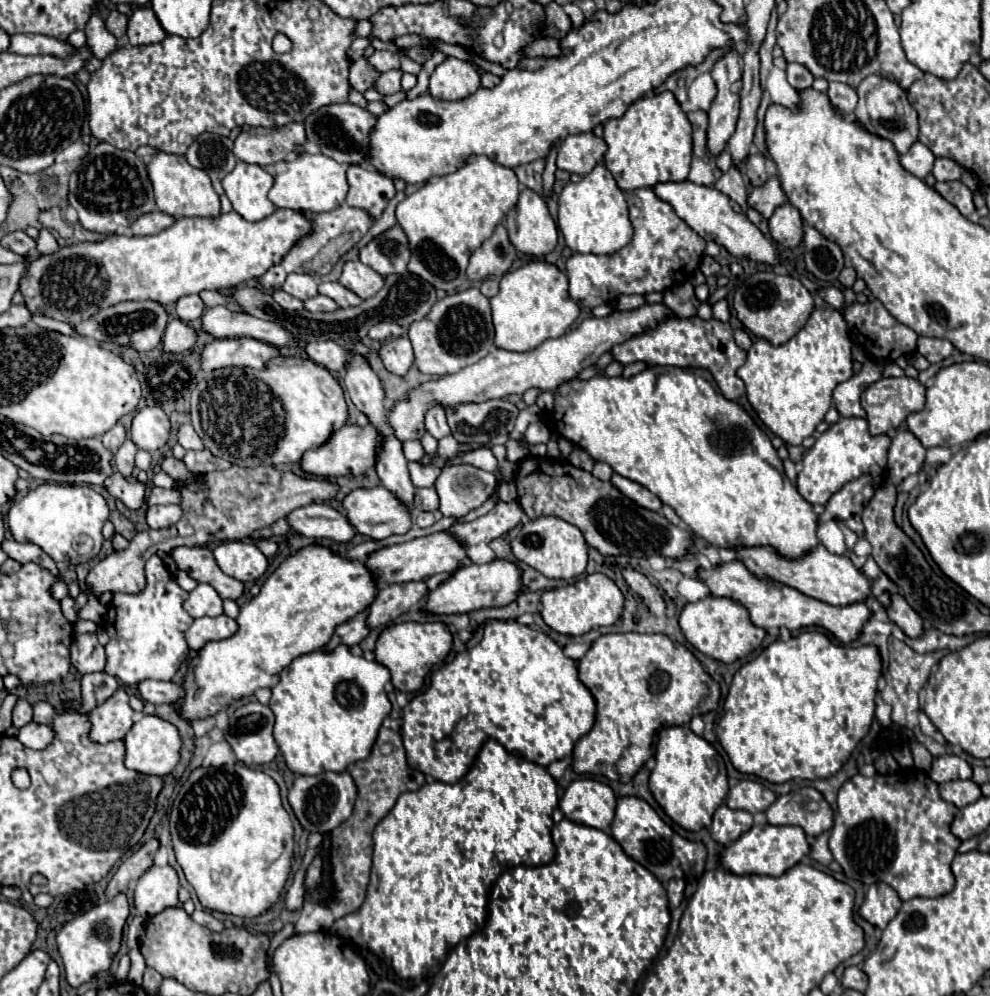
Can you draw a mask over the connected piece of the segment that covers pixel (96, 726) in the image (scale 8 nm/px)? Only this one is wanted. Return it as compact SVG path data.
M118 689L104 705L88 713L88 719L92 721L92 741L110 743L124 739L134 723L134 711L128 705L128 693L124 689Z

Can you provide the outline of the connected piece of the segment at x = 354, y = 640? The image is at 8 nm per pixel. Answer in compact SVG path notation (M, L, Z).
M368 611L356 615L354 619L346 621L344 625L340 625L340 627L334 631L334 637L330 639L330 643L324 647L324 651L336 649L336 645L348 645L348 647L354 647L354 645L358 645L362 639L366 639L368 633L370 633L368 627L366 627L366 623L364 623L366 613L368 613Z

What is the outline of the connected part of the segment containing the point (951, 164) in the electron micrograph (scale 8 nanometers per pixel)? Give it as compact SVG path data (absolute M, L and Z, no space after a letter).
M936 157L932 173L934 173L934 177L938 181L952 181L952 179L960 179L964 169L960 165L956 165L956 161L952 161L948 157Z

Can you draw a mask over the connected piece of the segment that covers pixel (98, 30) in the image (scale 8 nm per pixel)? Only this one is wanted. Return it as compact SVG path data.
M100 5L92 7L92 17L88 21L88 25L84 27L86 33L86 41L92 47L92 53L100 59L106 59L106 55L110 55L118 45L116 45L116 37L112 37L112 33L106 31L104 27L104 19L100 15Z

